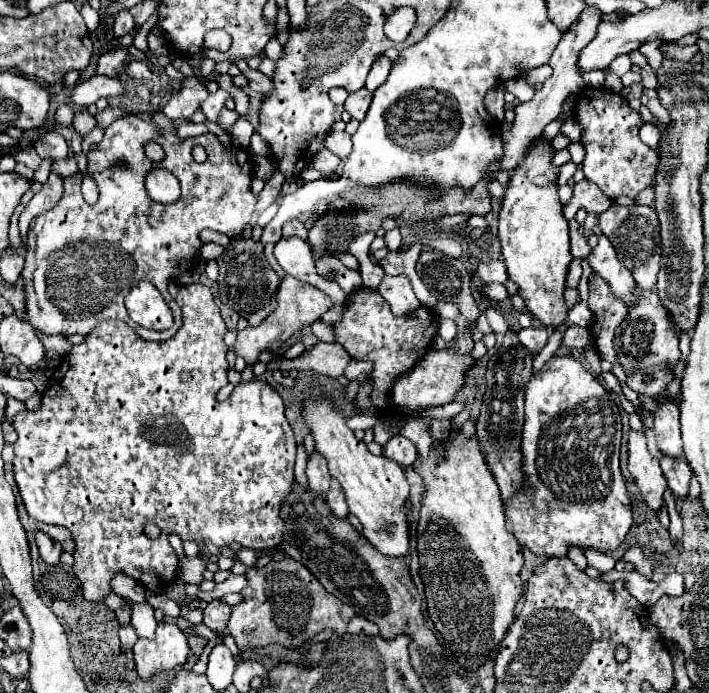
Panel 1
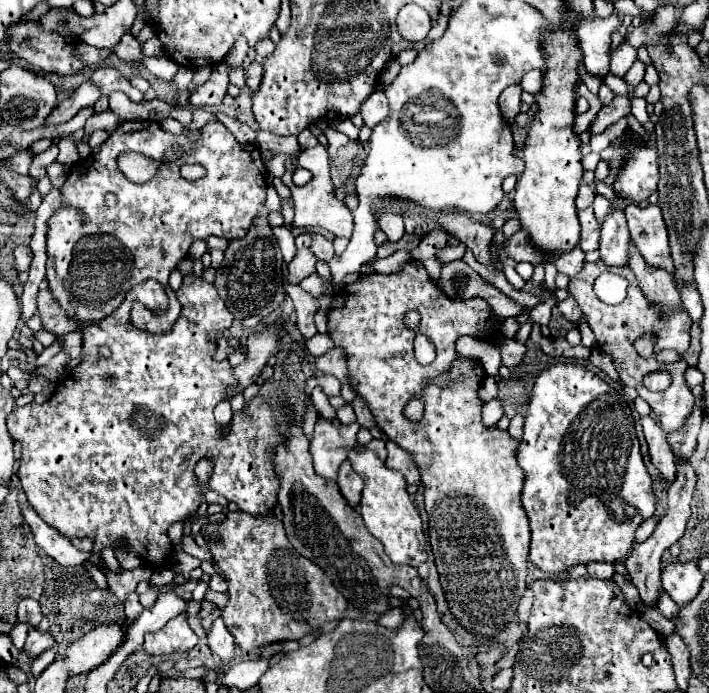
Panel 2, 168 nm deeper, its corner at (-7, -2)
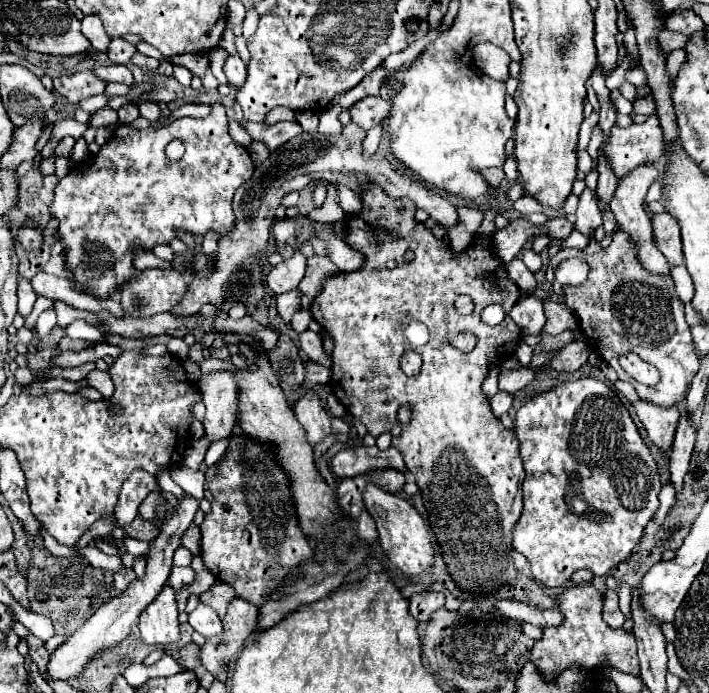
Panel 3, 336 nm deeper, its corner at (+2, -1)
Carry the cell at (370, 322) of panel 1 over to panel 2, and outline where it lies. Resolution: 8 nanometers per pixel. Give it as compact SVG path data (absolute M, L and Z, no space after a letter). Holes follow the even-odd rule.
M414 260L404 266L400 274L384 276L384 274L368 274L360 276L356 282L342 286L334 294L332 308L328 312L328 334L336 346L342 346L348 354L348 376L354 390L368 402L378 428L388 440L396 442L400 448L408 450L418 468L424 484L424 502L428 512L428 536L434 554L434 564L440 574L440 586L444 590L448 608L456 622L476 634L494 638L502 632L508 622L516 616L516 608L524 590L528 576L528 548L530 548L530 528L526 512L520 504L520 492L524 474L516 462L518 444L504 430L496 430L494 426L484 426L480 420L482 402L478 400L478 384L484 376L480 364L476 364L476 374L470 378L462 378L448 388L440 386L424 386L424 378L436 378L444 370L450 368L452 360L458 358L454 350L456 338L468 334L478 336L480 328L484 328L490 316L490 308L484 300L472 298L466 302L446 298L434 282L430 282L422 262ZM408 308L420 312L418 328L408 328L404 324L404 314ZM416 334L426 334L436 346L436 360L428 366L420 366L414 358L412 342ZM420 398L424 402L424 416L418 422L406 418L404 408L410 400Z

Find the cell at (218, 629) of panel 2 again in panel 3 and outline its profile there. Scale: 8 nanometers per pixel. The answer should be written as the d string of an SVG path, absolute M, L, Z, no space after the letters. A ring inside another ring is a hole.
M203 601L189 613L189 625L201 633L203 637L209 637L209 635L217 635L221 633L223 625L221 625L221 619L219 615L215 613L215 609L211 609L209 605L205 605Z

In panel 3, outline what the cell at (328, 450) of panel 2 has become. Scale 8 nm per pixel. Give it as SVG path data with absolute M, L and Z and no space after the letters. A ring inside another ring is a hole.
M311 391L305 397L301 397L295 403L293 411L295 411L297 421L303 425L305 433L307 433L309 445L321 443L331 433L331 419L329 419L325 407L321 405L321 397L317 393Z

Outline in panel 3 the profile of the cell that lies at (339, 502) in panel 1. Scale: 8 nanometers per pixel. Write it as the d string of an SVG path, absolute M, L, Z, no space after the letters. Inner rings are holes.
M361 445L353 451L343 449L333 457L333 471L339 479L371 473L375 469L397 469L401 473L407 473L407 467L403 465L403 455L395 447L381 451L379 447Z

